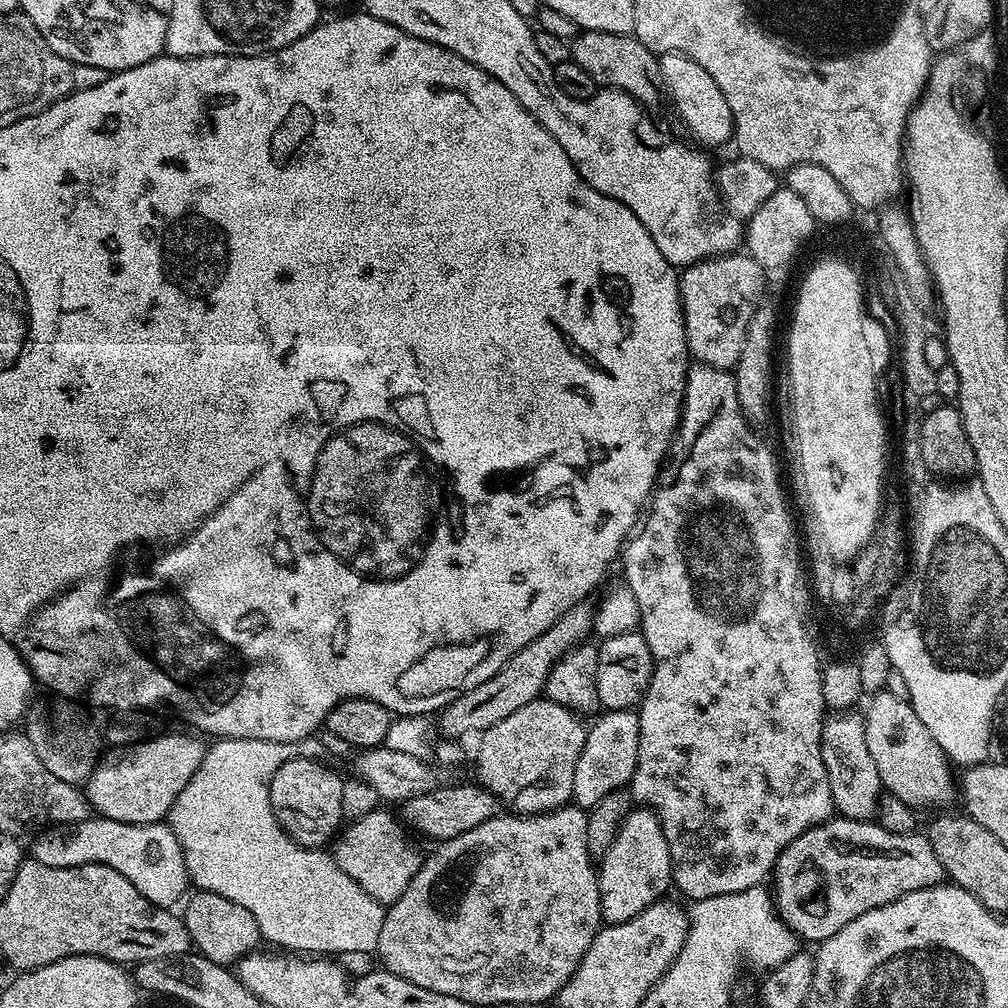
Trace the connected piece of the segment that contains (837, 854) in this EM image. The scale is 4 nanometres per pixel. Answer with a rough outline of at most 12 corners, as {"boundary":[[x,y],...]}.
{"boundary":[[837,815],[772,870],[801,941],[941,883],[927,835]]}

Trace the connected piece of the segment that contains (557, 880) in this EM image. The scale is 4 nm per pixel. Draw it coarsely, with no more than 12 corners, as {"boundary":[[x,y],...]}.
{"boundary":[[589,813],[439,841],[375,955],[544,1004],[602,927]]}

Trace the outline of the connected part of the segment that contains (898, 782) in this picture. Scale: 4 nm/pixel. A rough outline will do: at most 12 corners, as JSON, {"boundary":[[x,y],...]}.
{"boundary":[[875,693],[863,713],[883,791],[943,809],[953,765],[907,700]]}

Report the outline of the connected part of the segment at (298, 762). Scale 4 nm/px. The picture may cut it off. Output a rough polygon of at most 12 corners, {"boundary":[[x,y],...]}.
{"boundary":[[287,760],[270,782],[276,821],[302,847],[342,828],[345,777]]}

